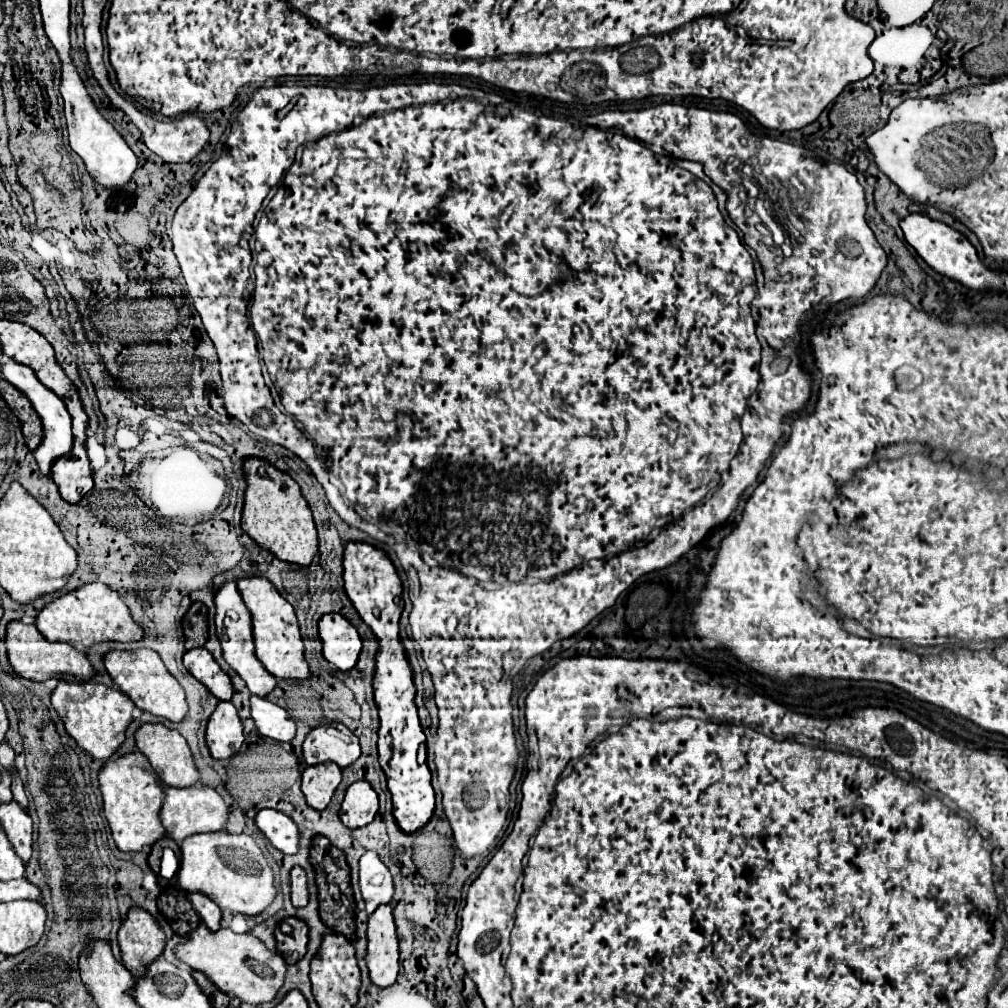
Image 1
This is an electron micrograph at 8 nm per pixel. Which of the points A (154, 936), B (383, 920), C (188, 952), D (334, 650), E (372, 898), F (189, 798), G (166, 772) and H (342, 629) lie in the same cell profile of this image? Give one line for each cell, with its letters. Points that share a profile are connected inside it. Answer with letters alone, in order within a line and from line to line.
A
B
C
D H
E
F
G

